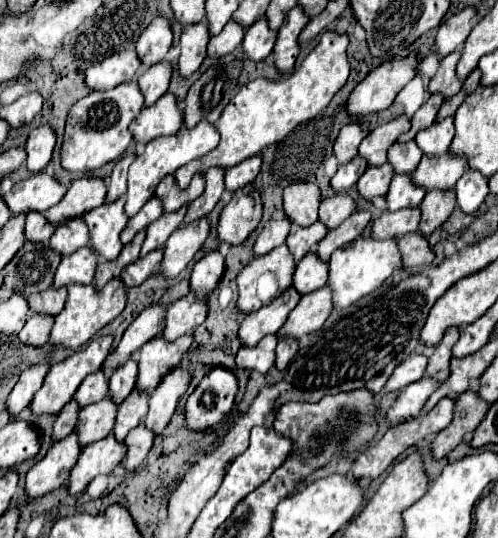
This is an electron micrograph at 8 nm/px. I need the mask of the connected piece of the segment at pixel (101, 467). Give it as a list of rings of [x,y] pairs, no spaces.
[[[110,432],[106,438],[82,448],[82,454],[72,468],[70,494],[80,494],[90,480],[100,474],[112,474],[126,454],[126,444],[118,442]]]

